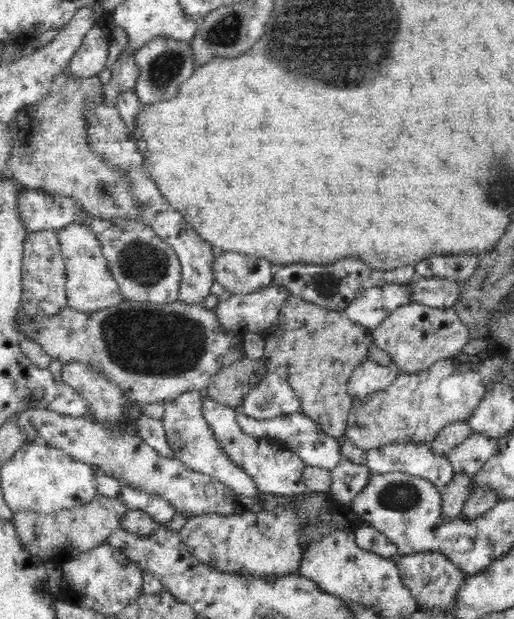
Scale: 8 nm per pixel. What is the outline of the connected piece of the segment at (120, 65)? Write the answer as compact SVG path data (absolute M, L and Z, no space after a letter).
M137 49L123 50L117 61L111 66L112 78L108 84L103 85L107 103L116 104L117 93L136 87L140 78L140 67L136 62Z

